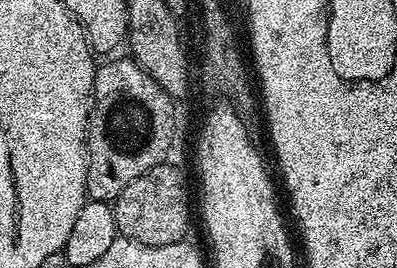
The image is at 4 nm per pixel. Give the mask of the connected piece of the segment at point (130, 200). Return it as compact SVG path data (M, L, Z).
M164 162L145 170L141 178L133 178L125 190L114 200L115 221L119 236L145 246L169 246L180 243L191 220L191 196L187 193L187 180L171 165Z

